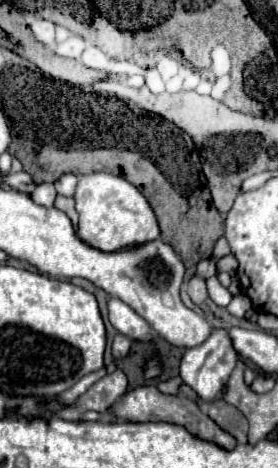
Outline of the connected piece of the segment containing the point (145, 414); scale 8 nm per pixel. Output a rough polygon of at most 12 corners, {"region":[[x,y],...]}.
{"region":[[155,385],[123,395],[111,413],[125,421],[167,421],[233,449],[193,399]]}

